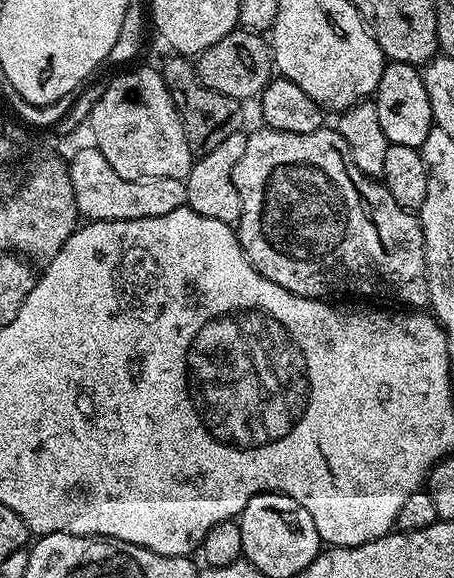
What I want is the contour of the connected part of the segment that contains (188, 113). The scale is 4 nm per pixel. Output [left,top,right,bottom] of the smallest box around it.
[162,55,244,155]

